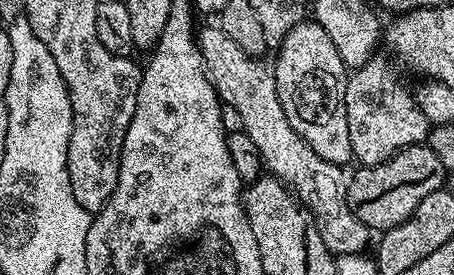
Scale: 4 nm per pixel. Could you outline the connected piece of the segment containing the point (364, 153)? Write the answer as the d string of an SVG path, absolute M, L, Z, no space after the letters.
M370 58L369 62L356 68L349 75L345 90L347 129L353 159L367 167L387 161L404 147L424 144L431 130L429 118L419 109L414 92L393 79L393 71L387 60L377 58Z

